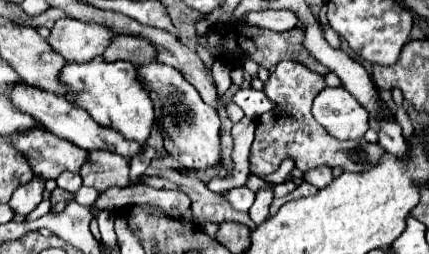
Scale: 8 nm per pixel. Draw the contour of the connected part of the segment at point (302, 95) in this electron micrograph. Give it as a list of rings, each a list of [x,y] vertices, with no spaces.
[[[281,61],[275,67],[263,87],[263,93],[275,103],[275,109],[259,117],[261,125],[257,125],[255,129],[255,141],[249,155],[253,175],[265,177],[277,171],[285,157],[293,159],[295,167],[301,171],[309,171],[319,165],[341,167],[343,171],[365,171],[367,167],[375,167],[375,163],[379,163],[379,155],[383,155],[383,149],[377,143],[367,143],[363,137],[339,141],[315,121],[315,117],[311,115],[311,103],[315,95],[321,93],[325,87],[327,85],[323,75],[309,71],[297,61]]]

